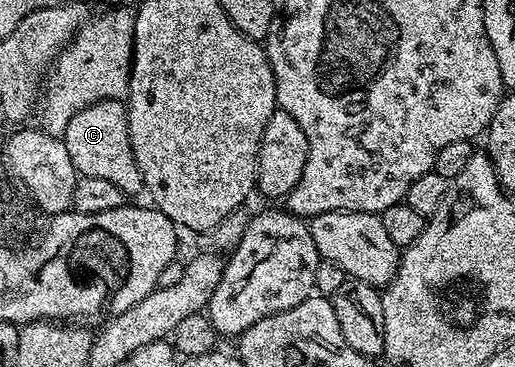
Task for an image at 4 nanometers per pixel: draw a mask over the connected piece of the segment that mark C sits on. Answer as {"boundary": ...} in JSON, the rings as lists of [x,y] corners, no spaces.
{"boundary":[[[98,101],[77,111],[77,115],[69,119],[61,138],[79,177],[105,179],[119,187],[124,195],[144,192],[143,176],[131,146],[127,106],[123,101]]]}

